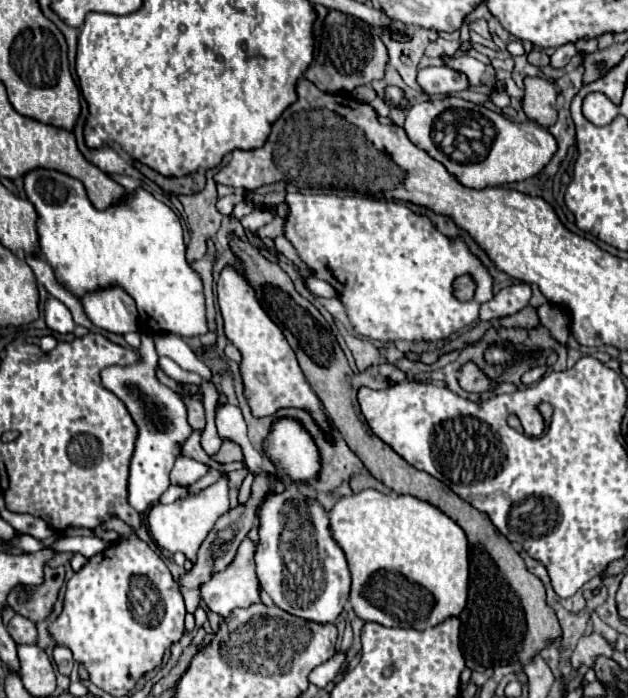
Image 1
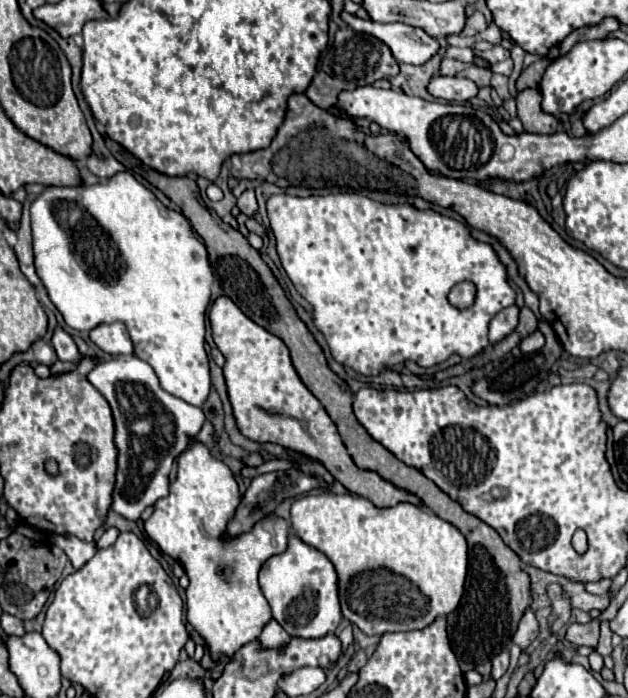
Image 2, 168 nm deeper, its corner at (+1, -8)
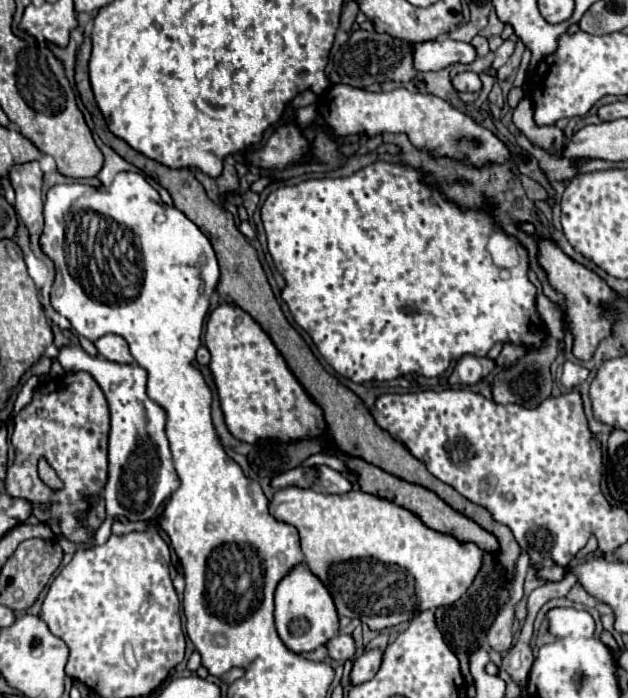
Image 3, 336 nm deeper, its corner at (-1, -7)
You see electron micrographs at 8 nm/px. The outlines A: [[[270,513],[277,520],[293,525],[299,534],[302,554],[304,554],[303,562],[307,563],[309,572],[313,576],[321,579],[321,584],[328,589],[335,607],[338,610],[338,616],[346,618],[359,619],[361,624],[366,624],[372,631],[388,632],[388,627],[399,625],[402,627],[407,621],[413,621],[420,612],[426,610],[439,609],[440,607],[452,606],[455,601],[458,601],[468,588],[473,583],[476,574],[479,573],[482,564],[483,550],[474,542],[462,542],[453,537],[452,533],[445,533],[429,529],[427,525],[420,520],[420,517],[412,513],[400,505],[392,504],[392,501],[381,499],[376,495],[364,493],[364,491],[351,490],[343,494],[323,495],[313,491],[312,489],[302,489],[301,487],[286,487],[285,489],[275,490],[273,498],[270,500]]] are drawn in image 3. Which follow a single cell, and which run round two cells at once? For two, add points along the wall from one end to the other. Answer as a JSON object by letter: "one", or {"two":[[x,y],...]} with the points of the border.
{"A":"one"}

